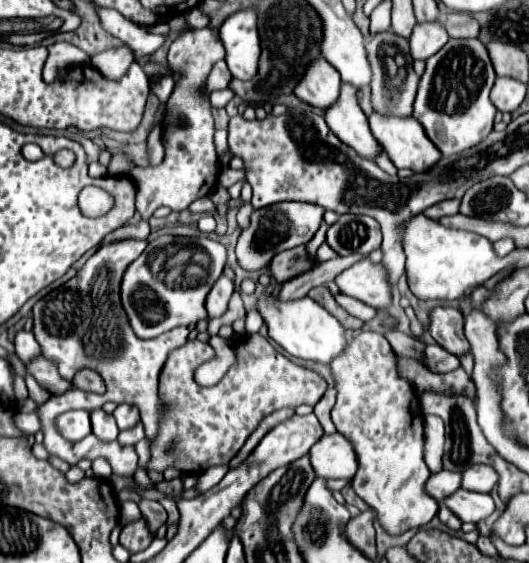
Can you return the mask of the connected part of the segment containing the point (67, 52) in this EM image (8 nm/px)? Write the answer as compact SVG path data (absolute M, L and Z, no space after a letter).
M57 42L48 46L47 49L47 62L45 62L42 71L42 78L47 84L53 82L53 78L58 76L59 69L88 64L90 61L84 52L67 42Z

